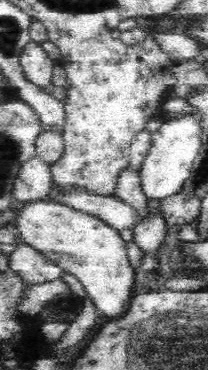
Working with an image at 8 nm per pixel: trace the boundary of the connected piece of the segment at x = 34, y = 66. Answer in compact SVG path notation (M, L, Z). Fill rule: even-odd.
M28 41L21 53L21 66L25 69L26 77L38 85L51 83L54 61L36 41Z

